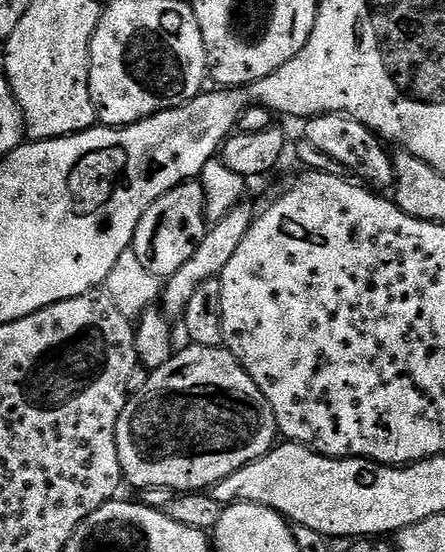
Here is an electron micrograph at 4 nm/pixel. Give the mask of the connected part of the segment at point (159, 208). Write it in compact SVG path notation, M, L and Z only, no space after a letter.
M198 182L180 184L174 190L162 194L150 210L142 214L142 222L138 222L138 230L132 239L131 251L138 254L142 266L150 270L150 274L167 278L173 276L190 258L194 258L194 250L208 235L210 223L205 216L203 187Z

